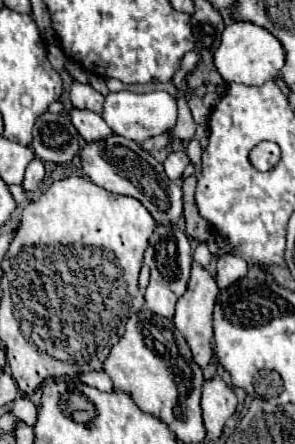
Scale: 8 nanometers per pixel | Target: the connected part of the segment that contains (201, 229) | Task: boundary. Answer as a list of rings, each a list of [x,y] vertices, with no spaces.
[[[185,177],[183,179],[183,215],[185,215],[185,223],[187,223],[187,235],[197,239],[197,241],[205,241],[211,237],[211,223],[205,221],[199,215],[199,209],[195,202],[195,190],[197,185],[197,177]]]

